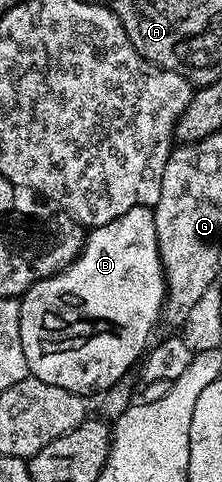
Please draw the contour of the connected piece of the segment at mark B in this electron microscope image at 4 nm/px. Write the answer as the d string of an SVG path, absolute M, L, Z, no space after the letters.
M139 206L138 208L130 208L130 212L110 220L106 224L91 227L87 231L86 241L80 250L80 255L65 270L60 270L54 276L35 282L19 299L22 352L26 352L26 364L28 365L29 375L38 380L46 380L46 384L54 384L58 388L66 388L70 392L81 396L89 396L88 394L94 393L95 390L103 392L110 389L113 384L121 381L127 375L124 373L132 365L135 367L144 358L150 343L153 341L152 329L155 328L156 322L158 326L162 318L165 293L164 266L160 262L160 253L158 252L158 232L154 224L153 207Z

